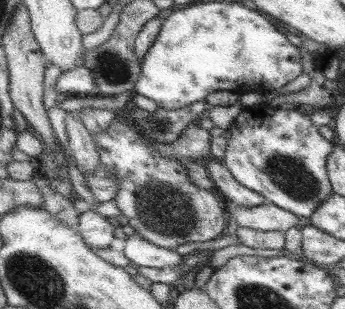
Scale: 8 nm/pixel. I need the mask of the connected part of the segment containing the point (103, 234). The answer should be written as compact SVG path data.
M86 208L83 211L76 229L91 249L101 250L100 248L111 247L111 242L114 240L115 226L94 210Z

